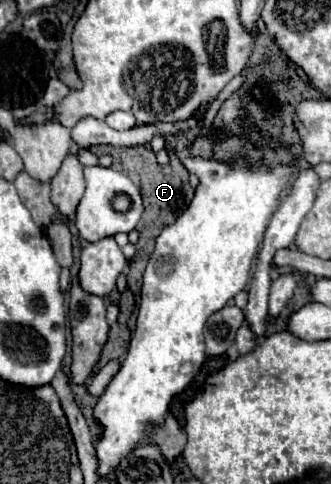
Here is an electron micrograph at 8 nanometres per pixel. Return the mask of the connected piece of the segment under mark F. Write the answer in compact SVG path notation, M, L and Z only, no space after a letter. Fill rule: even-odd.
M96 146L92 152L96 154L112 154L114 162L112 168L126 172L128 176L134 176L136 184L140 184L140 192L142 192L142 200L144 200L144 216L138 222L136 230L140 232L140 240L136 244L136 254L130 260L130 272L128 272L128 288L138 294L140 292L140 278L144 274L146 262L154 250L154 240L160 234L160 230L168 224L172 224L190 204L194 190L188 184L188 170L182 166L182 162L178 160L178 156L174 152L168 152L170 162L166 166L160 166L156 162L156 156L152 150L142 150L144 146L132 146L132 148L114 148L114 146Z

